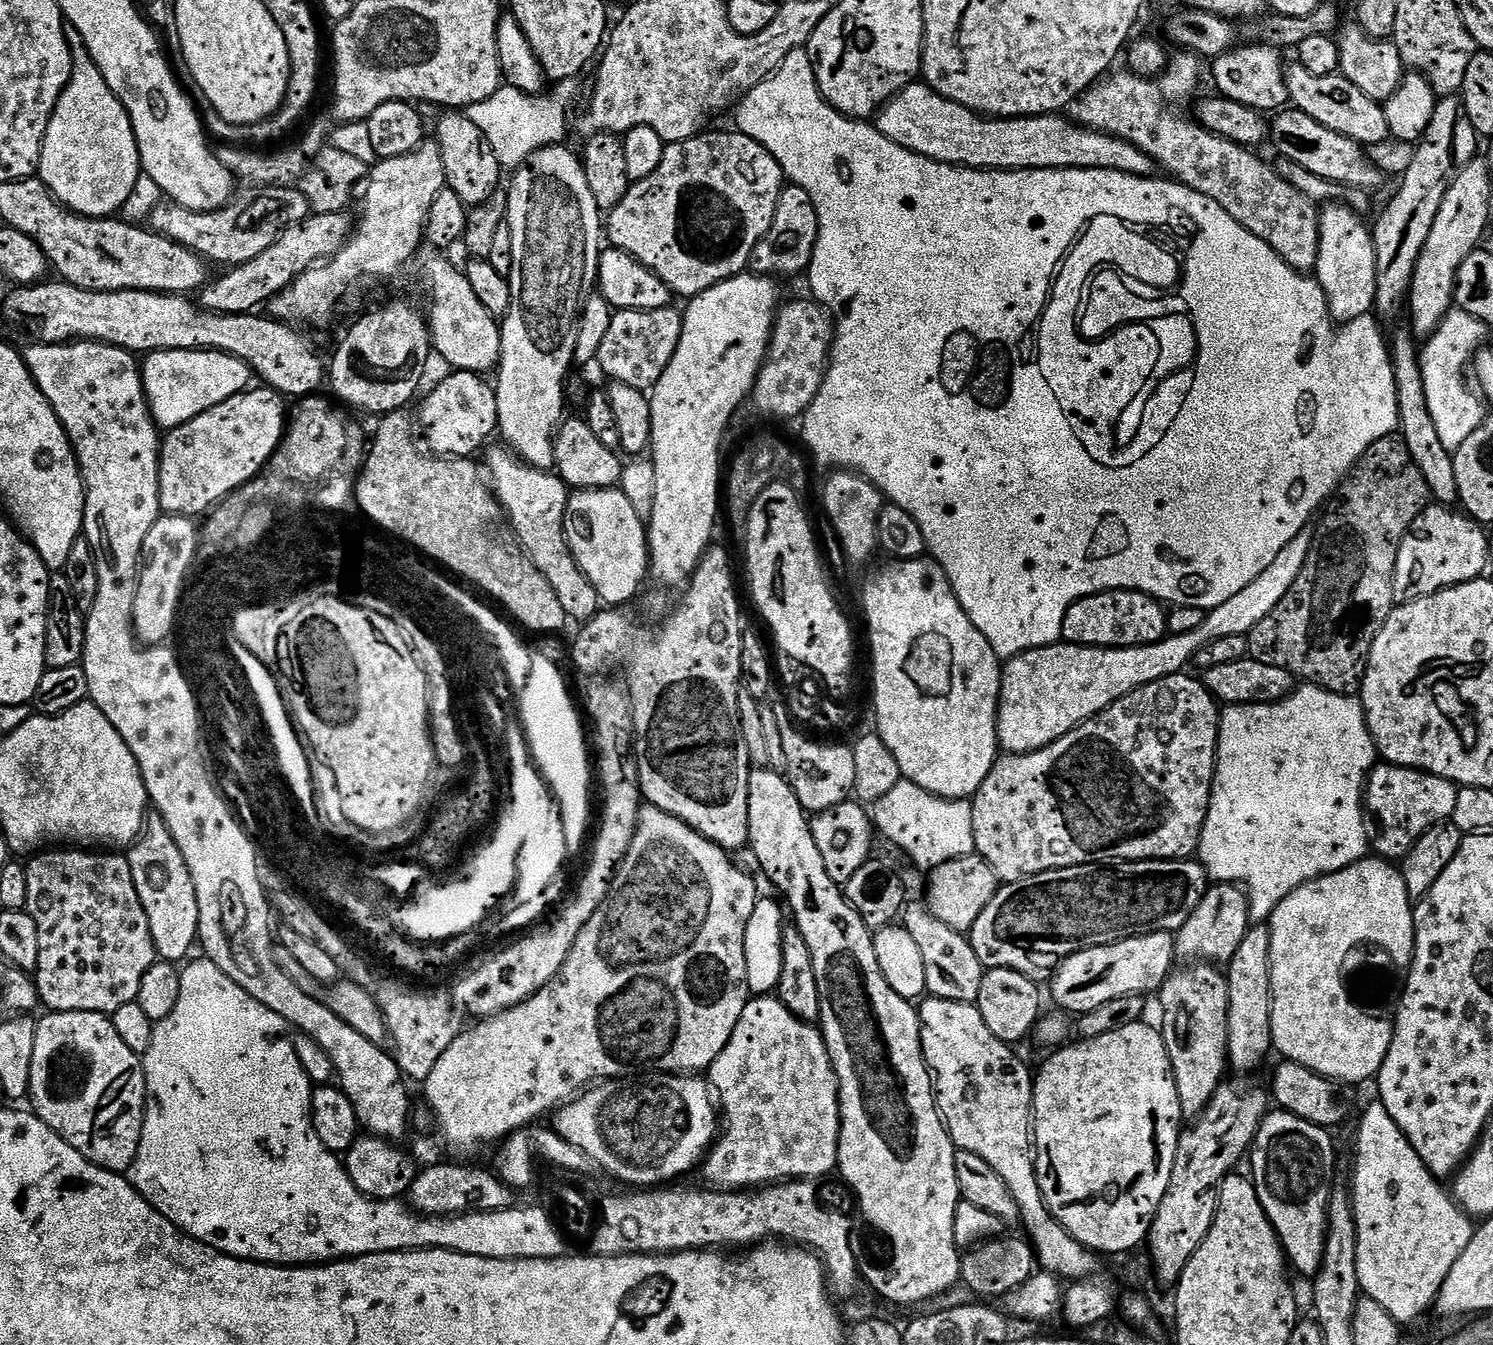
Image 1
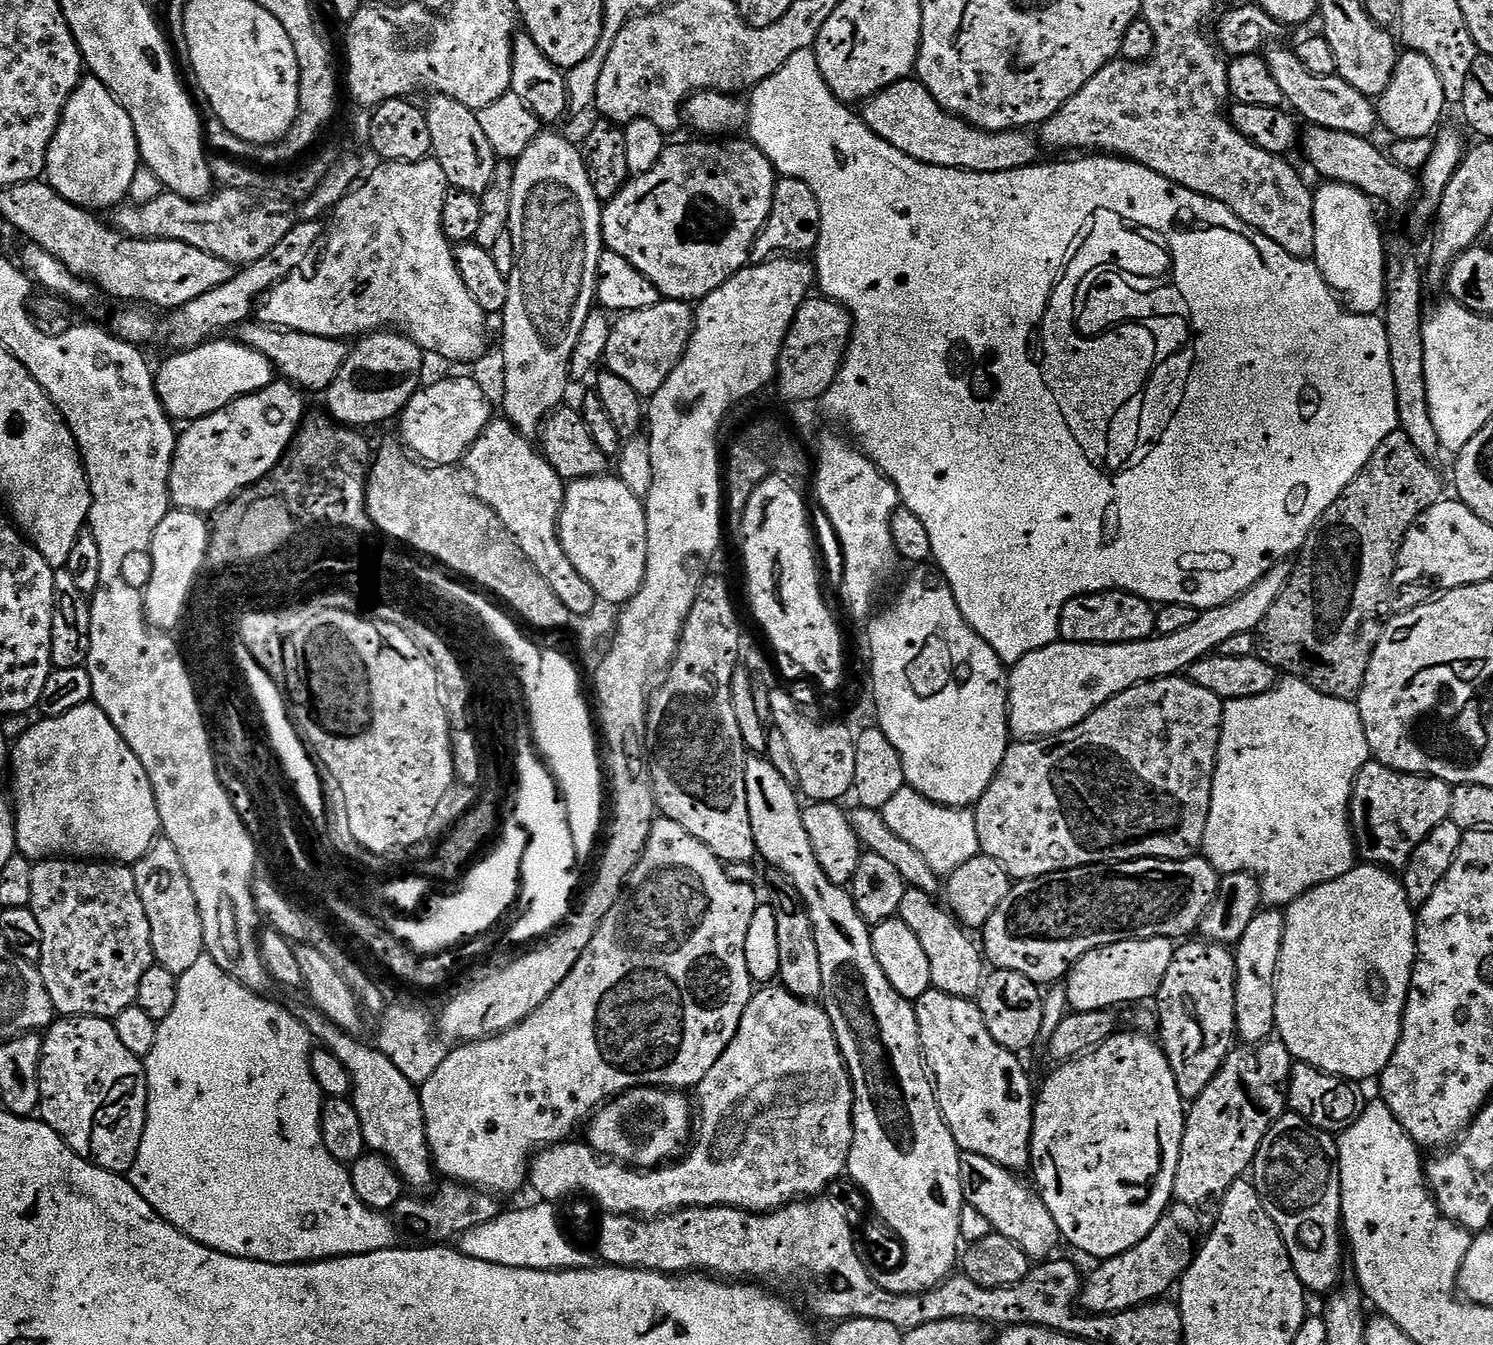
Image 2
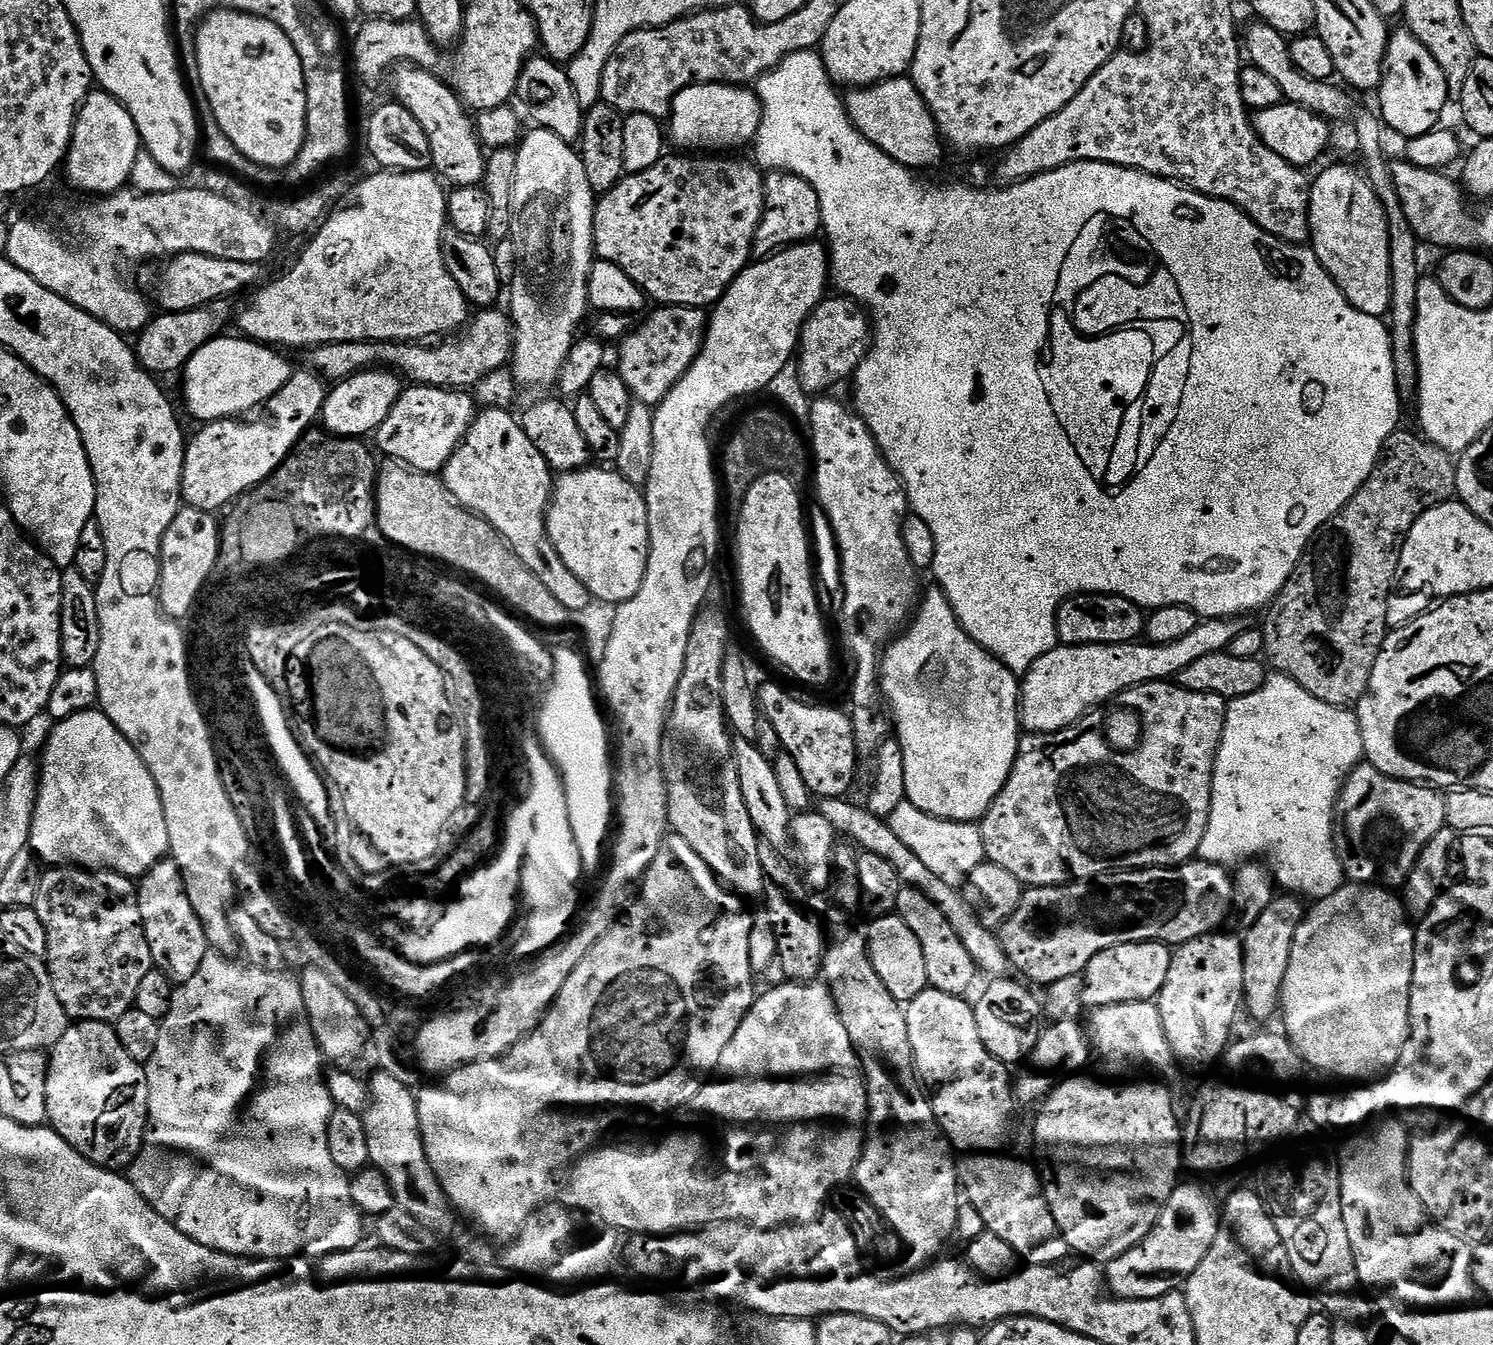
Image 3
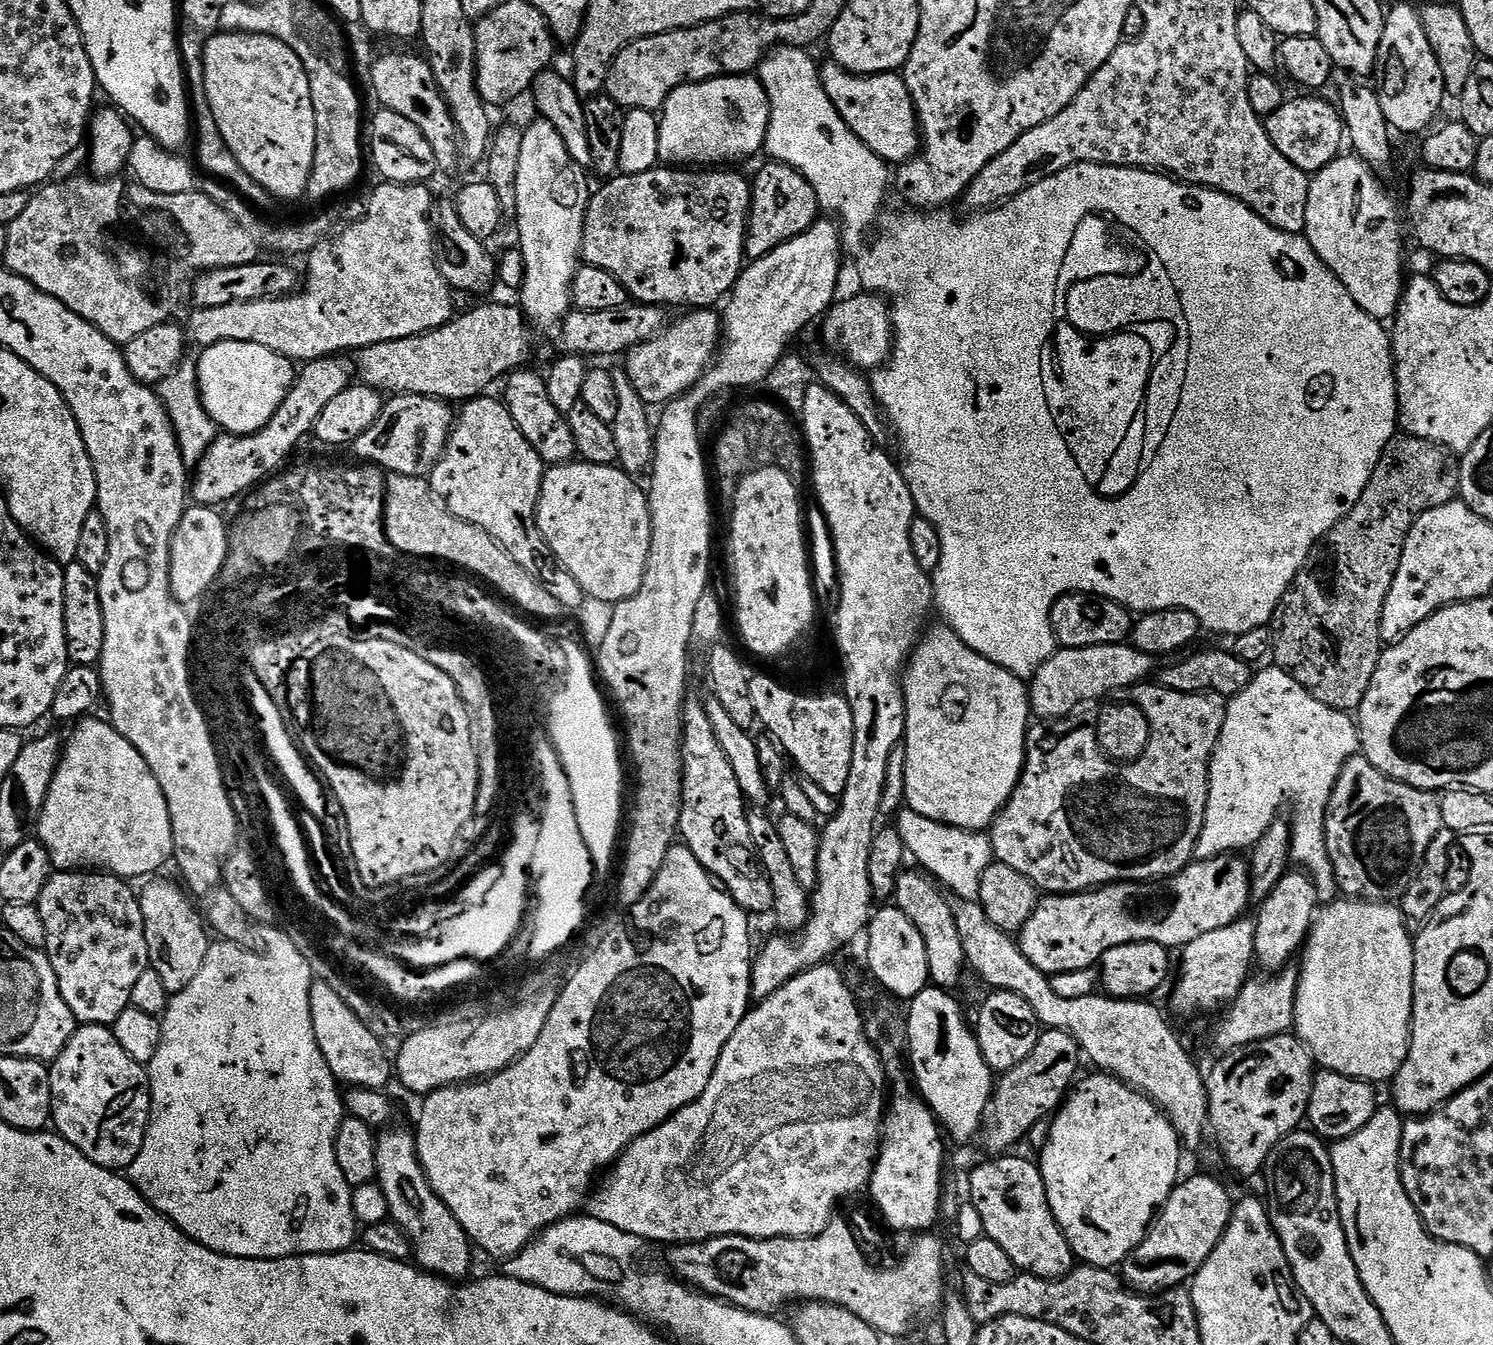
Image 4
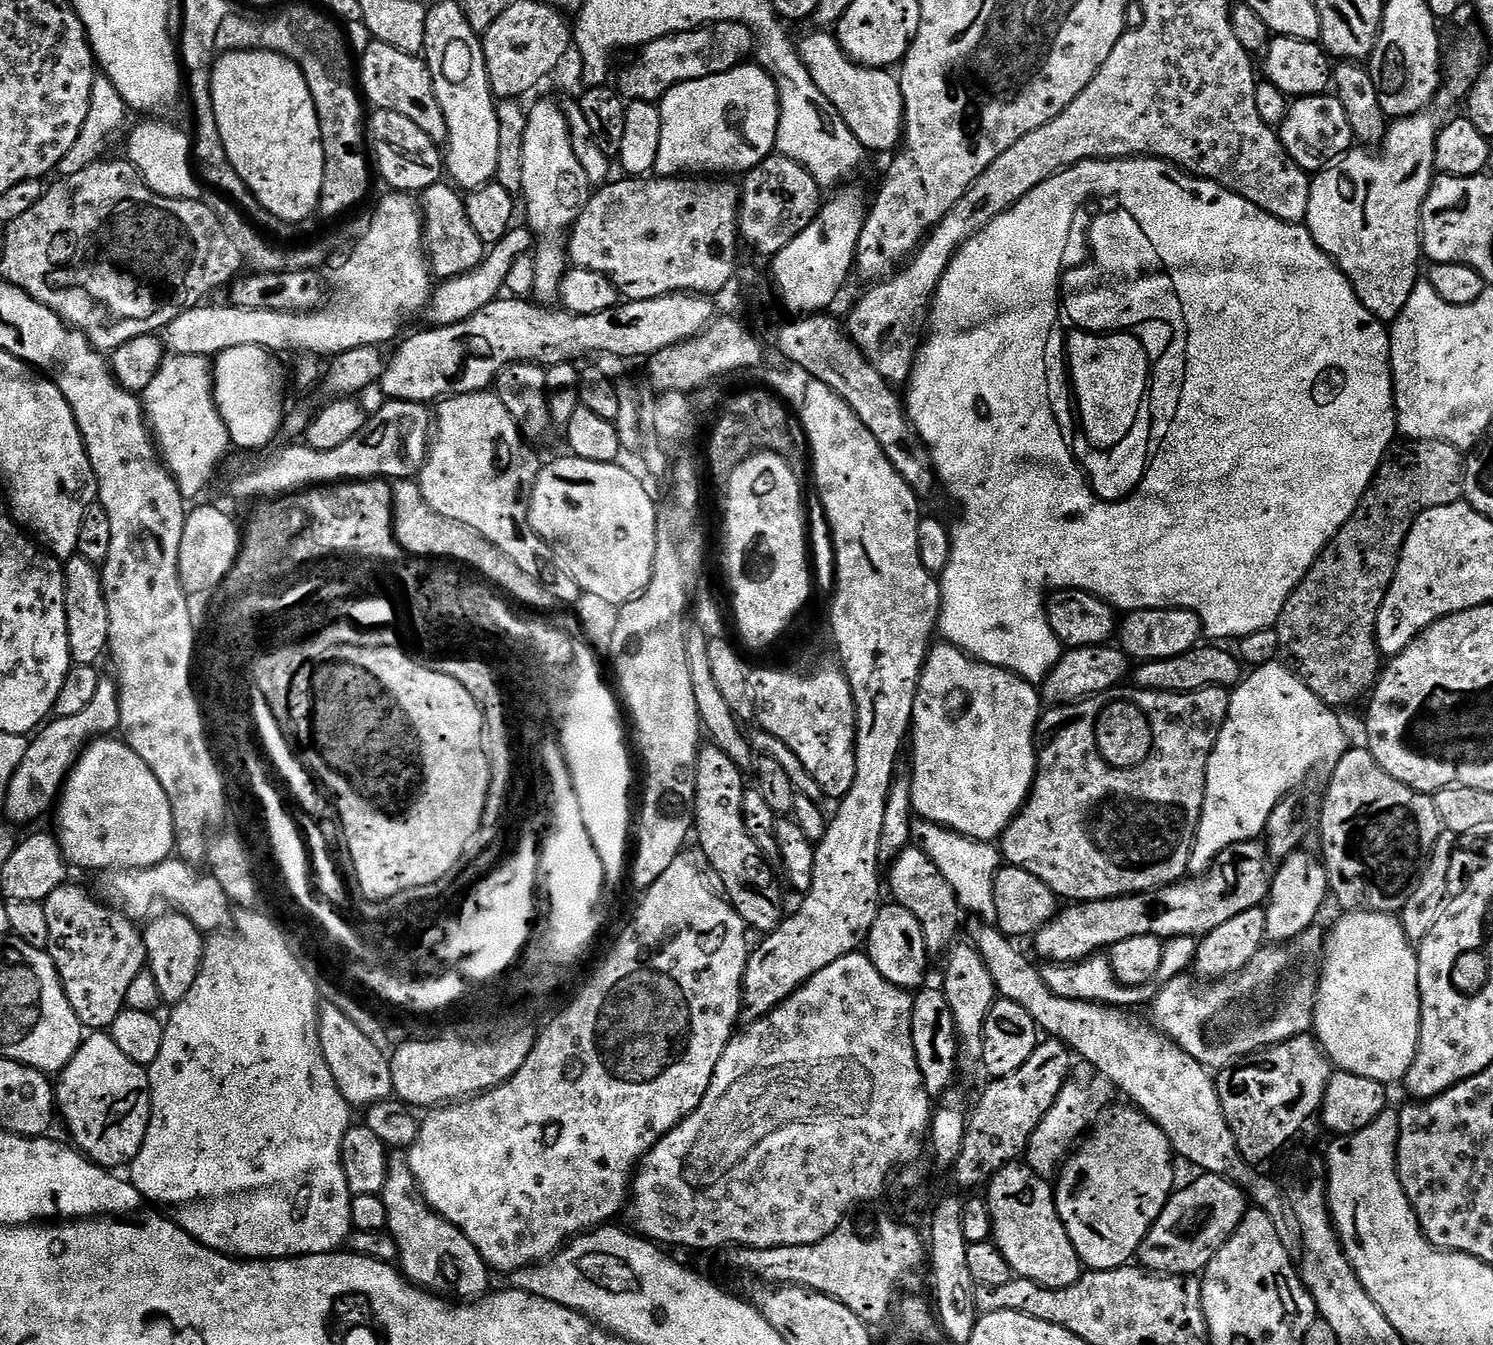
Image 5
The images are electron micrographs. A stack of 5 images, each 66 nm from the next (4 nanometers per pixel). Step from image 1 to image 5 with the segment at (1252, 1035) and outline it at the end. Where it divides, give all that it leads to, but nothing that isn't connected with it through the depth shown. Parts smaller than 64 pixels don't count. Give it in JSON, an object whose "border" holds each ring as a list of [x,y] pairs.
{"border":[[[1301,850],[1290,854],[1290,858],[1279,861],[1264,908],[1267,939],[1272,942],[1293,940],[1298,934],[1313,927],[1317,923],[1316,915],[1319,914],[1324,899],[1327,901],[1329,896],[1328,872],[1319,855],[1311,856],[1308,850]]]}

